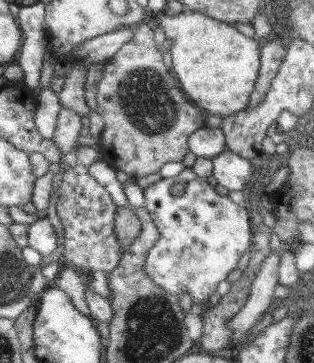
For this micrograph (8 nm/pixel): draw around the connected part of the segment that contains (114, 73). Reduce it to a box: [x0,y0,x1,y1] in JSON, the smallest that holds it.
[96,20,210,179]

